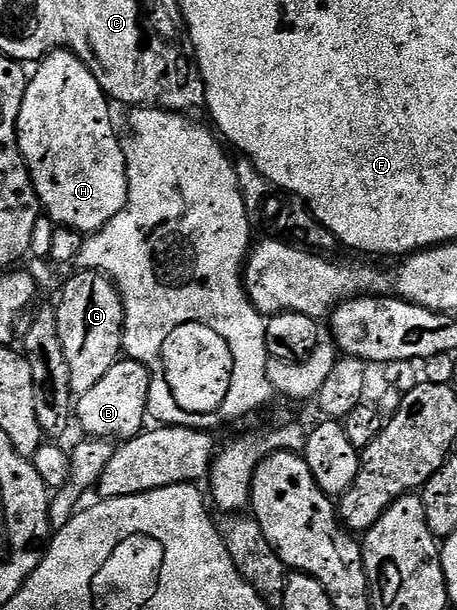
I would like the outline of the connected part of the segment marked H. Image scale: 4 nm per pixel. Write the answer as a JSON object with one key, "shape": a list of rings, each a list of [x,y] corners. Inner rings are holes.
{"shape":[[[64,49],[50,51],[36,64],[35,70],[23,97],[23,109],[19,109],[17,143],[29,167],[44,214],[48,218],[50,215],[58,228],[69,228],[88,237],[95,231],[102,231],[125,208],[129,199],[125,147],[113,132],[113,119],[109,116],[111,103],[105,90],[78,55]]]}

